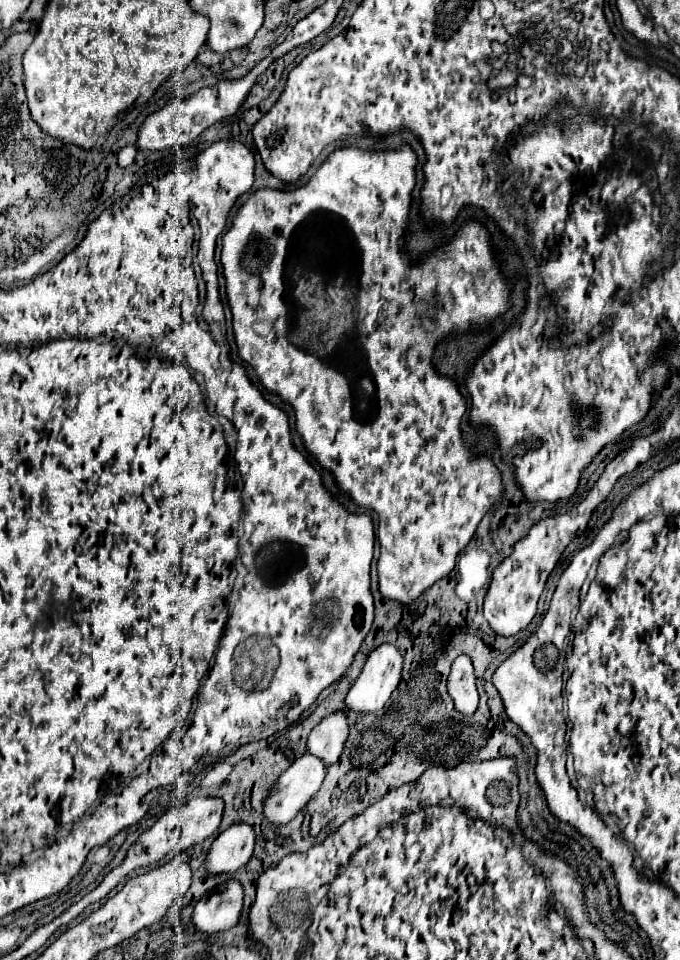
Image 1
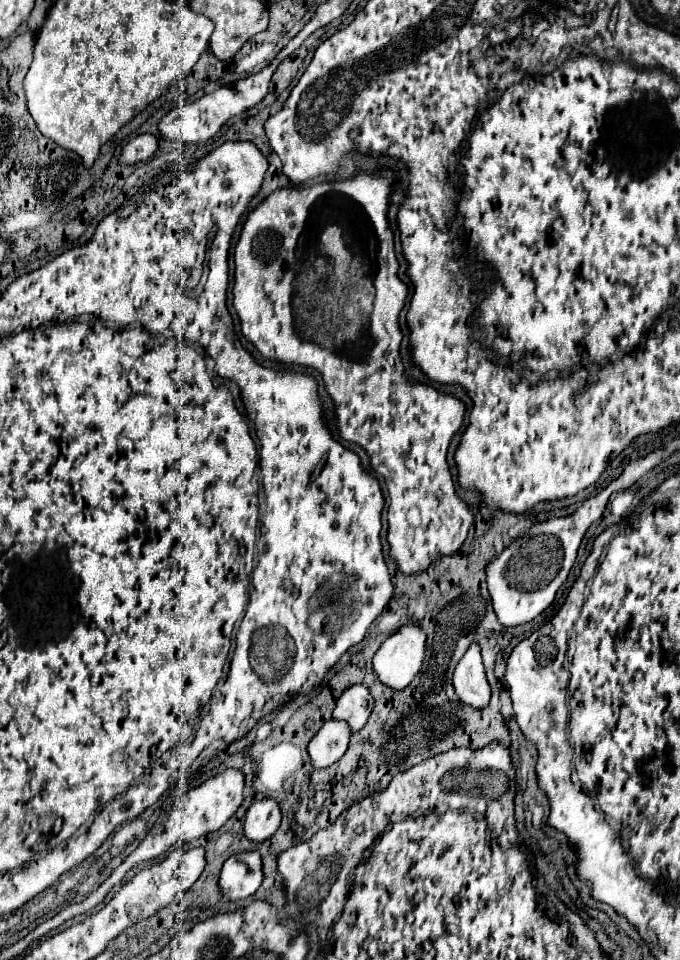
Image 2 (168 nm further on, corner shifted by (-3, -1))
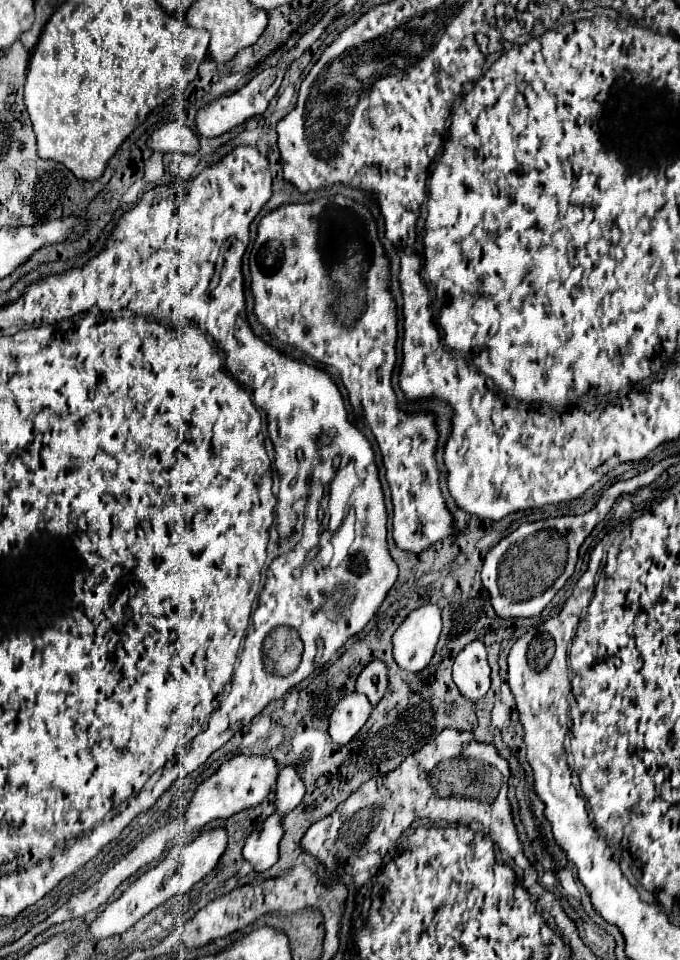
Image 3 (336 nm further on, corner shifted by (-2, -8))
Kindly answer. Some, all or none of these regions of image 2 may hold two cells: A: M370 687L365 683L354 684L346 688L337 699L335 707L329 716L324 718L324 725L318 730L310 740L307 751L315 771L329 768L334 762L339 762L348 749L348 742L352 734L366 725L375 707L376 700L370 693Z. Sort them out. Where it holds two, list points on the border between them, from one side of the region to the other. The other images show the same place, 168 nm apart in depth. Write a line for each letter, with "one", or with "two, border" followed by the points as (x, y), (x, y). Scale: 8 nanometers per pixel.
A: two, border (329, 716), (343, 719), (353, 732)

